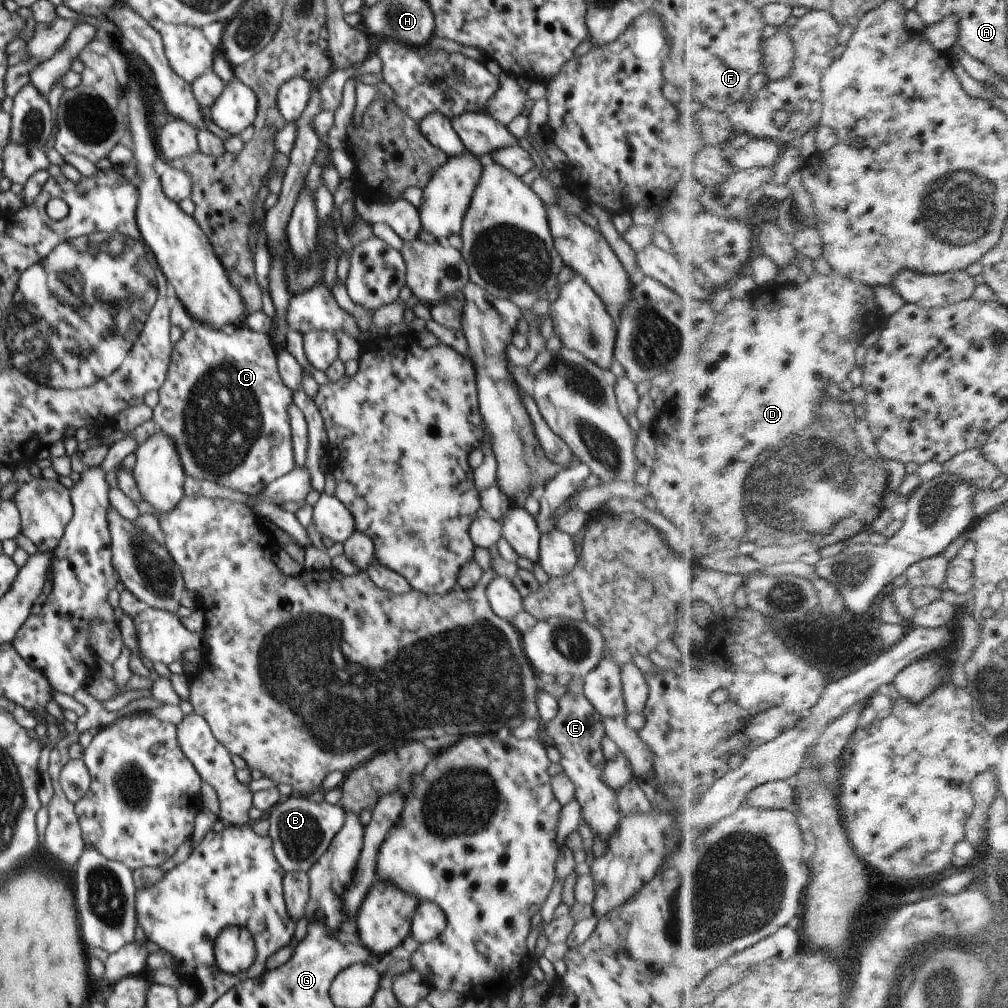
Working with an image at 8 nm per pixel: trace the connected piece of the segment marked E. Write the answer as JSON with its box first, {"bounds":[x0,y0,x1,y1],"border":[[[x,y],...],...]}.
{"bounds":[546,693,621,843],"border":[[[566,693],[557,700],[559,704],[556,717],[546,726],[546,732],[554,740],[560,752],[559,763],[570,780],[575,784],[575,799],[580,803],[584,822],[596,837],[605,843],[619,827],[621,812],[618,808],[617,794],[602,782],[601,774],[607,761],[602,753],[602,737],[605,726],[598,711],[590,704],[584,694]]]}

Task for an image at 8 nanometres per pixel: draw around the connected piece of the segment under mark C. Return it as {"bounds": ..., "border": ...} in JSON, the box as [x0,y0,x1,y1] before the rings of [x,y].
{"bounds":[153,322,295,497],"border":[[[197,322],[190,330],[184,331],[182,338],[174,345],[166,380],[159,388],[159,403],[153,408],[153,418],[157,430],[165,432],[173,438],[178,449],[182,466],[186,476],[197,479],[212,480],[226,488],[231,488],[244,494],[256,497],[263,492],[265,486],[273,480],[288,474],[295,467],[291,426],[288,416],[288,405],[293,401],[293,392],[284,384],[277,367],[277,354],[271,348],[268,334],[251,331],[246,326],[230,331],[217,331]]]}

